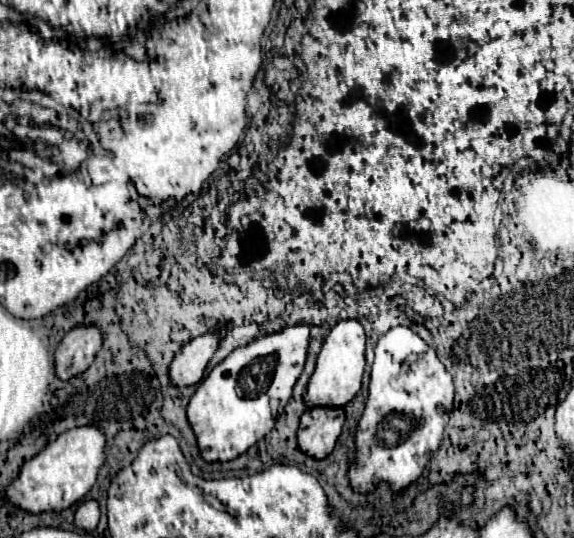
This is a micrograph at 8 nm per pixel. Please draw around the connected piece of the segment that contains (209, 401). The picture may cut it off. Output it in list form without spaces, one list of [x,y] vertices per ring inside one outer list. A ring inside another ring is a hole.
[[[295,324],[255,338],[247,346],[235,348],[199,384],[187,406],[187,418],[205,462],[233,460],[273,430],[277,416],[287,406],[293,386],[303,372],[309,350],[309,330],[309,324]],[[271,400],[277,400],[275,412]]]

